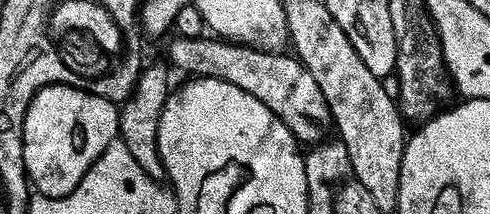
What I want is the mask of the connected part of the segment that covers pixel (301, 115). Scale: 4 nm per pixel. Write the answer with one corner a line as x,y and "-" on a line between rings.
176,36
173,38
175,38
175,39
171,42
171,44
168,48
168,54
170,56
170,58
168,57
168,60
169,60
169,63
174,68
176,66
178,69
180,69
184,72
190,73
187,75
190,75
193,77
222,79
225,82
234,84
238,88
244,89
246,92
248,92
249,95
256,97
258,100
260,100
262,103
264,103
264,105
270,111
272,111
272,113
274,115
276,115
277,118
279,118
282,123
285,124
285,126
288,128
288,130
290,132
292,132
294,138
297,139
299,141
299,143
314,144
314,143
317,143
325,135
325,134
323,134
324,128
322,125
324,125
325,122
327,125
327,123
329,123
331,121
330,109
327,106
327,102
323,96
323,93
320,92
319,84
316,83
315,77
312,76
312,74
310,72
308,72
306,66
303,65
302,62
298,61
297,57
294,57
293,55
290,55
289,53
287,53
288,55
278,54
278,53
282,53
282,52
275,52
272,50
267,50
264,48
259,48
259,47
251,46
248,44
237,44
237,43
234,43
234,42
231,42
228,40
219,39
219,38
214,37
214,36
201,36
198,38
188,38
188,37
184,37
184,36

